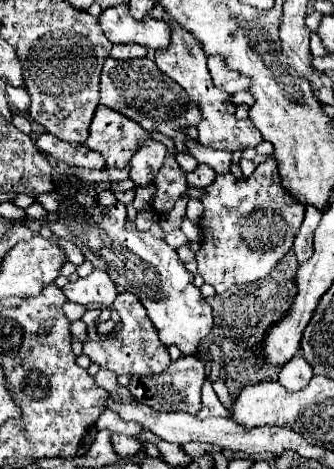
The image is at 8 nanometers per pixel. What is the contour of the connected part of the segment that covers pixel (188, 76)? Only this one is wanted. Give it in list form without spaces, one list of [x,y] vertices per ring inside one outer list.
[[[174,26],[170,46],[166,50],[156,50],[156,64],[164,74],[176,80],[188,92],[188,96],[200,106],[202,122],[198,124],[198,140],[204,146],[218,148],[218,150],[238,150],[246,146],[258,146],[262,142],[262,134],[254,130],[254,124],[250,120],[234,118],[234,104],[230,102],[230,94],[222,92],[220,88],[212,84],[212,78],[206,66],[206,54],[200,48],[200,42],[192,34],[188,34],[180,26]]]

